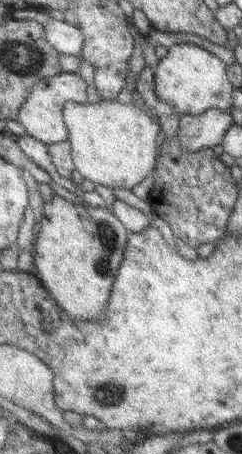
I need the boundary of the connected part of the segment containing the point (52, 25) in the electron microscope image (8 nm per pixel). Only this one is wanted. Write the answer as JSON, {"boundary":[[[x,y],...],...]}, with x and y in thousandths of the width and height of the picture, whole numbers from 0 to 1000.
{"boundary":[[[207,37],[182,53],[182,79],[252,121],[322,123],[347,104],[347,70],[277,48]]]}

